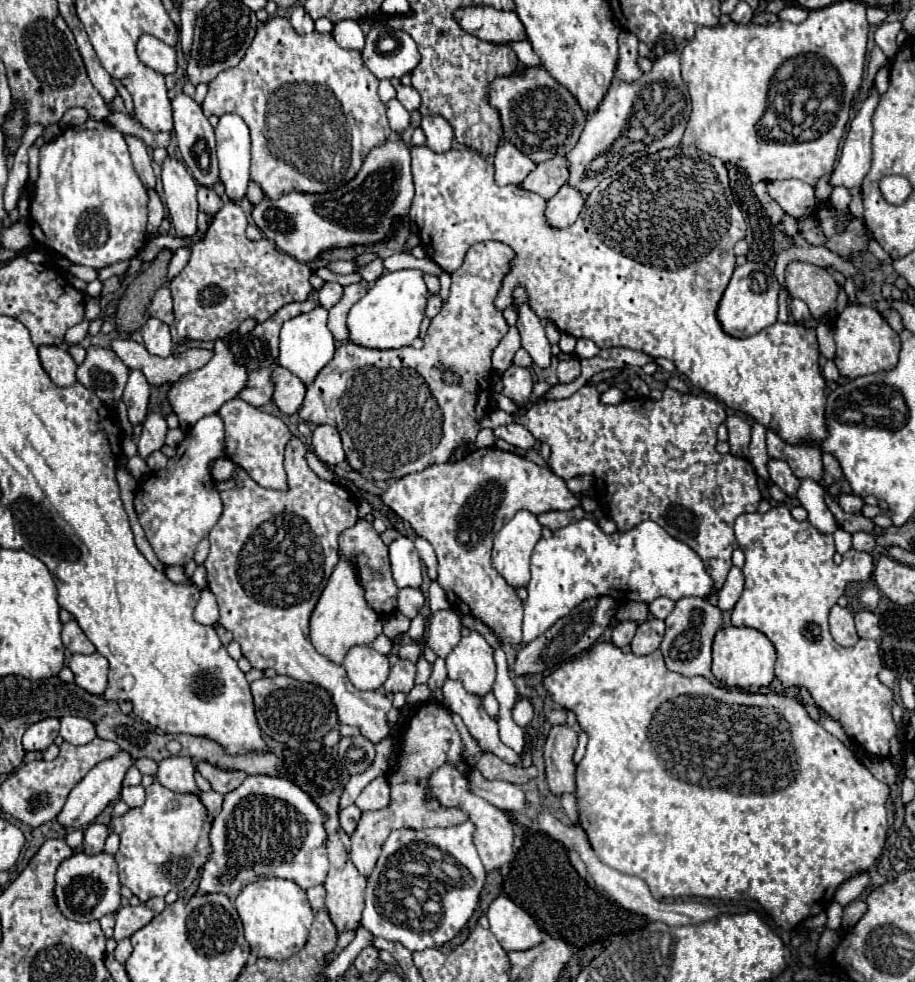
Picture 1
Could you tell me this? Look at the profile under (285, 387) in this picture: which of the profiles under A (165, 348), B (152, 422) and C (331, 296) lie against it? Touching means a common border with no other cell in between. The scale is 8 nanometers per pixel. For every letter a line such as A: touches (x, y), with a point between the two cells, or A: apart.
A: apart
B: apart
C: apart

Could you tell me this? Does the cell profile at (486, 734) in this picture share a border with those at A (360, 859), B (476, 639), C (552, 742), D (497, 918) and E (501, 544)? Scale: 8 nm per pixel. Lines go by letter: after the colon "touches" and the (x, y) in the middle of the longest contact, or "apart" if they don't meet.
A: touches (447, 707)
B: touches (465, 688)
C: apart
D: apart
E: apart

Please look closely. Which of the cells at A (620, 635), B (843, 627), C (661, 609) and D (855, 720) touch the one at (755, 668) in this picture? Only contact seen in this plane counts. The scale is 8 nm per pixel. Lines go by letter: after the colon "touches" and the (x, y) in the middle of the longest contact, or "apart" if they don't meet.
A: apart
B: apart
C: apart
D: touches (765, 636)

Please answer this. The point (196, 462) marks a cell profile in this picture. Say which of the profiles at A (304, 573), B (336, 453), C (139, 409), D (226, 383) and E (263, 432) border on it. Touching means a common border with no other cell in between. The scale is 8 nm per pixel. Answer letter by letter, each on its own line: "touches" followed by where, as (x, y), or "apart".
A: touches (219, 515)
B: apart
C: apart
D: touches (199, 419)
E: touches (224, 433)

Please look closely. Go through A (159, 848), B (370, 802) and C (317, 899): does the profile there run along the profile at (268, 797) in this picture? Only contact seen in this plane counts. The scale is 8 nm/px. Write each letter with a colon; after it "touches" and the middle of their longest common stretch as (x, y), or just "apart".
A: touches (211, 847)
B: apart
C: touches (314, 884)

